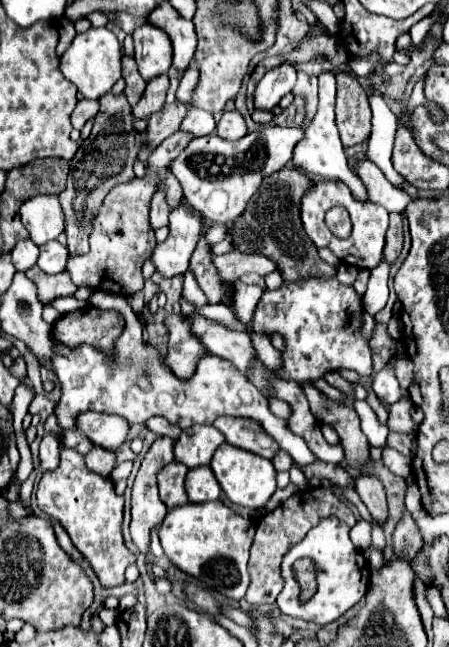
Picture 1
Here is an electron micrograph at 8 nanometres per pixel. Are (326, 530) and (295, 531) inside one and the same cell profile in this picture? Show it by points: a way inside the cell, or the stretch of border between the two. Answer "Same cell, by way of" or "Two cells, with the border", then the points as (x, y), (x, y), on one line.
Two cells, with the border (284, 585), (281, 573), (284, 556), (298, 542), (301, 542), (306, 537), (306, 534), (319, 524), (320, 520), (336, 517), (351, 527)

